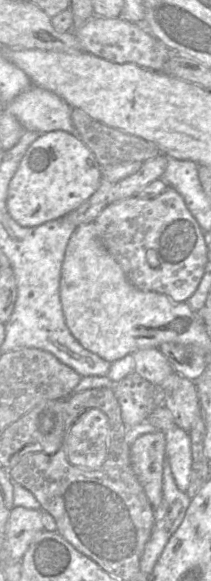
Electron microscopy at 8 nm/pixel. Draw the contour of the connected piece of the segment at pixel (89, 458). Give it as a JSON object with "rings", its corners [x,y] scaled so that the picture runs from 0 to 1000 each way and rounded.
{"rings":[[[427,702],[332,737],[308,754],[308,781],[355,802],[460,807],[507,787],[517,761],[507,714],[460,702]]]}

